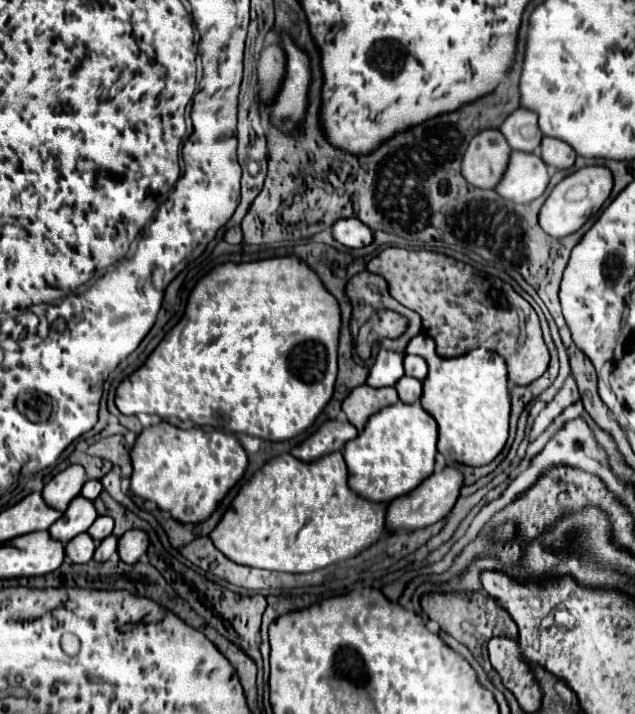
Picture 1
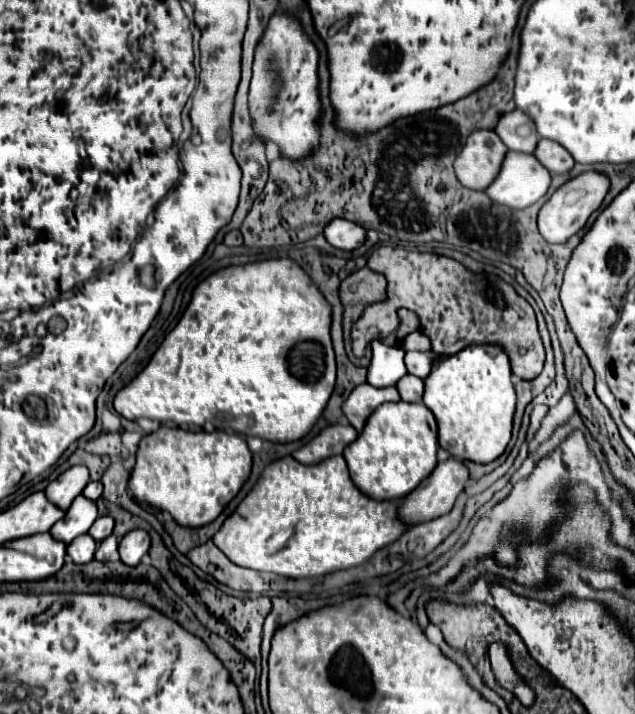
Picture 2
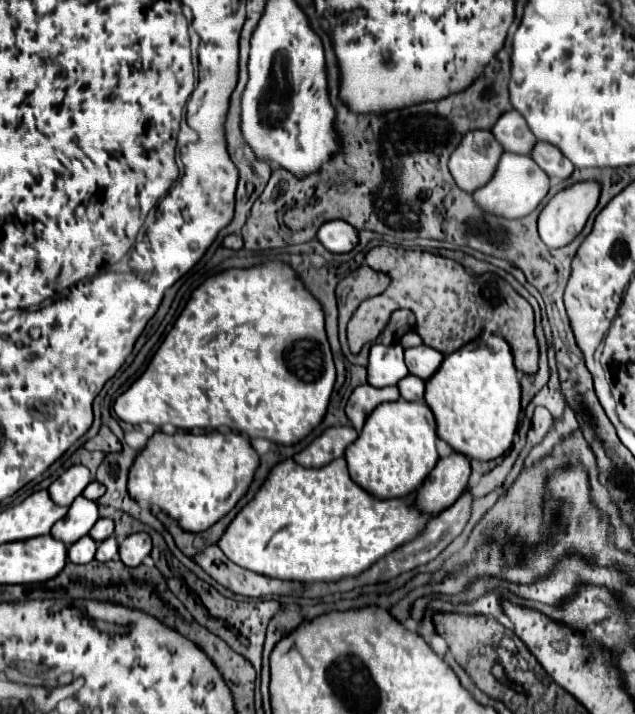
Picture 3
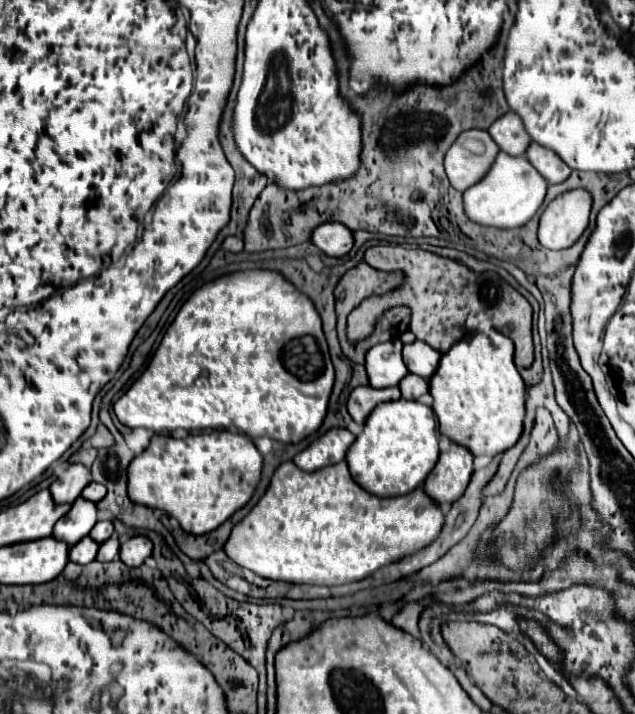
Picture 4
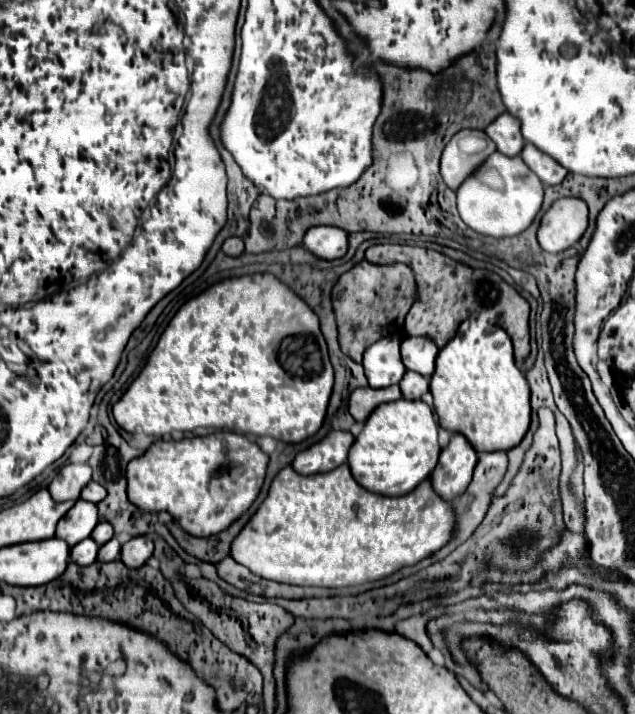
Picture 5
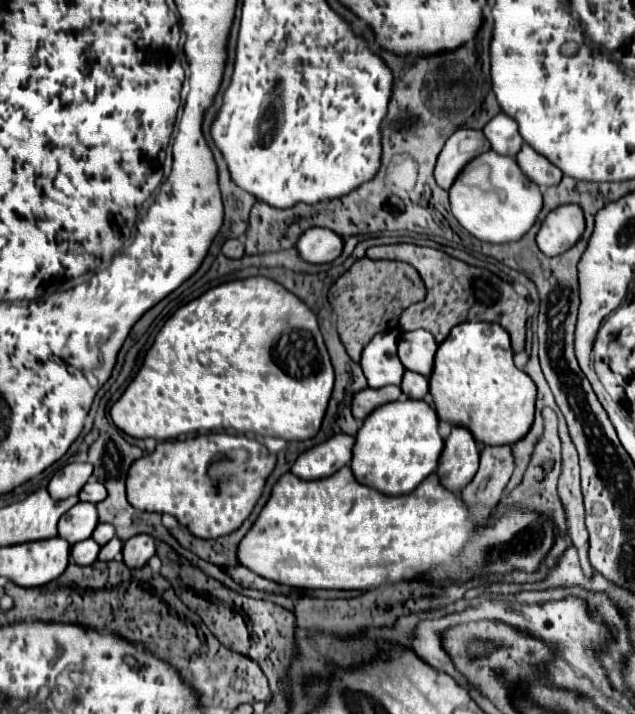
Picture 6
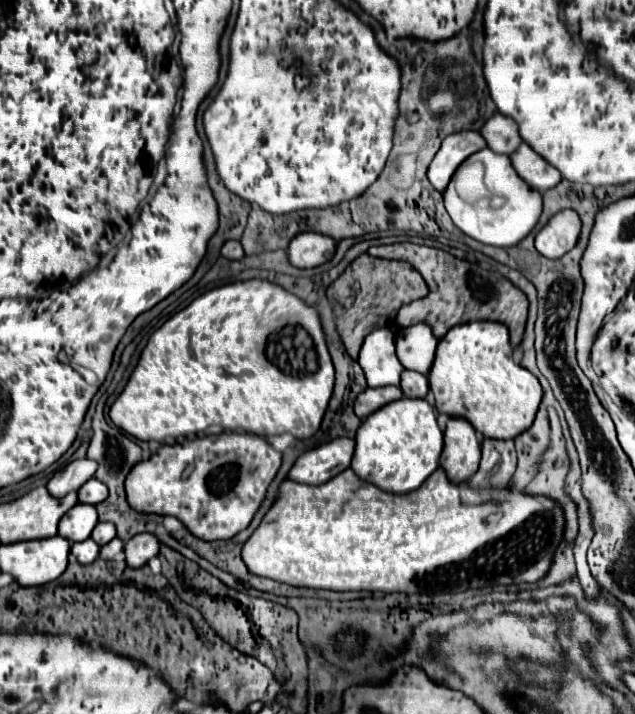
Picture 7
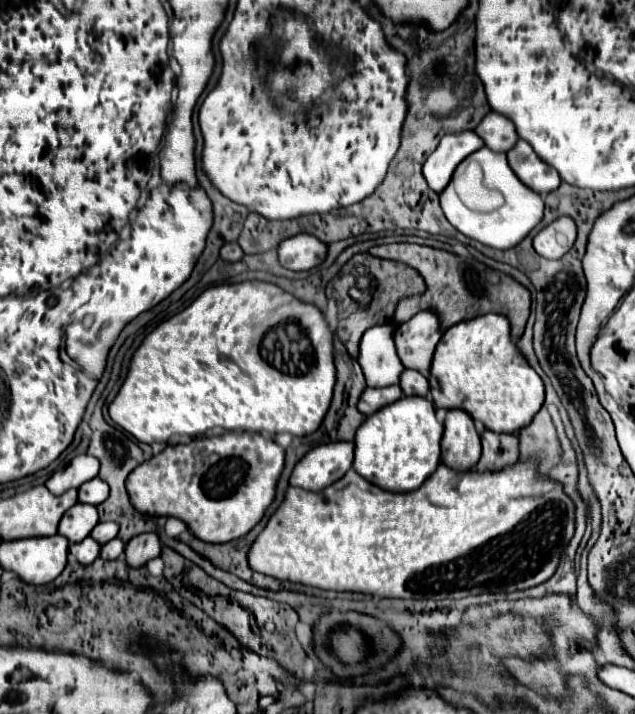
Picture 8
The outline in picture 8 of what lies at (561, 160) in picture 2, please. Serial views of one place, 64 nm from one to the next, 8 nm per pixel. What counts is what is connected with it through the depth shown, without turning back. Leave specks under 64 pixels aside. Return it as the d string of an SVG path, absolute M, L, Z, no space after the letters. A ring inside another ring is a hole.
M518 140L516 146L508 150L508 164L514 174L538 194L548 194L560 186L560 174L544 164L524 140Z

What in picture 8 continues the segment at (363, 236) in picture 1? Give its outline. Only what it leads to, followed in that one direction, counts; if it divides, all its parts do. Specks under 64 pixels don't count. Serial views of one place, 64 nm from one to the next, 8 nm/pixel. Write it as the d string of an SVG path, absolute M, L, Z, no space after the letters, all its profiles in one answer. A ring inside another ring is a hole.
M296 234L278 246L278 262L288 270L310 270L326 258L326 246L310 234Z

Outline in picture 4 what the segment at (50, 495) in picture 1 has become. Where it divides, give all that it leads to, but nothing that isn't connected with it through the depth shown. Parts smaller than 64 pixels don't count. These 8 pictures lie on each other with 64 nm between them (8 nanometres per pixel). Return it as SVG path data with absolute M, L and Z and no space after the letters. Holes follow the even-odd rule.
M72 464L58 480L50 484L50 494L56 504L74 502L90 480L90 468L86 468L84 464Z

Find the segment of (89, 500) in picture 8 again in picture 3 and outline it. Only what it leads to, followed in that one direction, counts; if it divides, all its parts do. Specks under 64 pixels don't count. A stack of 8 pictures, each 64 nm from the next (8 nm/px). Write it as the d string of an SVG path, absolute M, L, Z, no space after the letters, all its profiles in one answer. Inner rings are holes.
M92 482L88 488L84 488L82 496L88 500L98 500L100 496L104 496L104 492L106 492L106 488L100 482Z

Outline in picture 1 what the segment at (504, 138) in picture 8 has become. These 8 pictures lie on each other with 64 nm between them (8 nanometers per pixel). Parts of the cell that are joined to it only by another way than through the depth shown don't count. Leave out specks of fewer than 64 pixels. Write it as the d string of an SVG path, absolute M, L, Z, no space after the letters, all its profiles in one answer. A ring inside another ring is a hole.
M522 106L514 110L498 128L504 138L508 140L512 150L522 150L522 152L536 152L542 140L540 128L538 128L538 118L530 110L524 110Z

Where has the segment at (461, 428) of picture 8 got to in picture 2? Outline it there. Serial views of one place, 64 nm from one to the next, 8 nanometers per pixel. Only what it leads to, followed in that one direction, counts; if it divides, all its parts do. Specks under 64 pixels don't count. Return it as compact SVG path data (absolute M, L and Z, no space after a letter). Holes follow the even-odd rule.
M450 456L448 460L440 462L434 468L434 472L428 478L424 478L424 482L420 482L420 486L412 494L408 494L404 498L404 502L400 504L400 518L404 518L404 522L408 522L408 524L420 524L420 522L428 522L436 516L446 514L448 510L452 510L452 506L454 506L456 498L460 496L460 492L464 490L466 482L468 482L466 464L460 458Z

